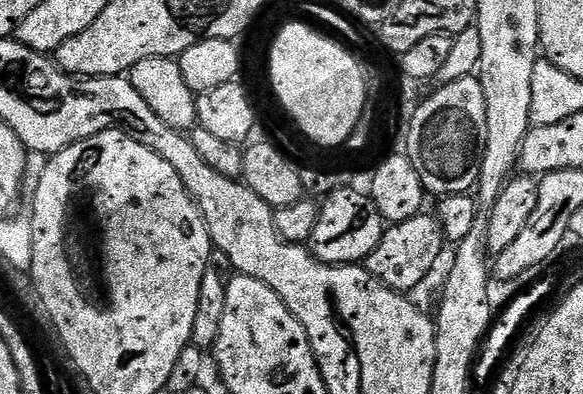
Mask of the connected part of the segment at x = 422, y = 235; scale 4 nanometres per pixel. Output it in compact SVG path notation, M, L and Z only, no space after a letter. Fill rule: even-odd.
M419 214L408 218L399 224L389 225L382 233L382 240L376 246L376 250L372 250L372 254L368 254L364 261L364 267L373 274L377 280L384 282L384 286L388 286L392 290L403 294L413 293L413 288L418 288L430 275L434 272L434 267L438 264L438 259L442 256L442 251L448 248L446 235L442 233L442 224L433 215Z

